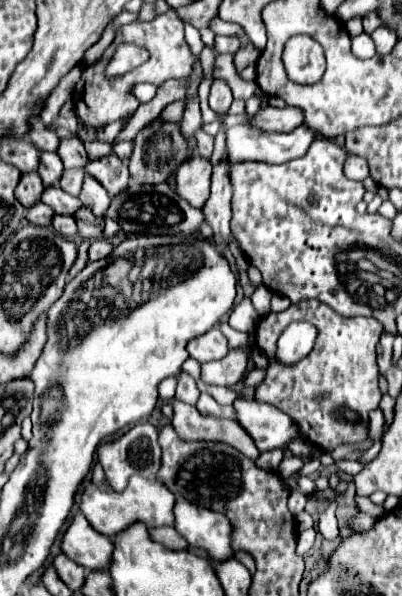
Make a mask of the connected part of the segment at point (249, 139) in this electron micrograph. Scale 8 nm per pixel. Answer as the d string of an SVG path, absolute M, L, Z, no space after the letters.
M239 124L227 130L227 154L233 158L233 162L255 160L267 164L283 164L303 156L313 138L315 134L305 130L305 126L299 126L287 134L277 134Z

